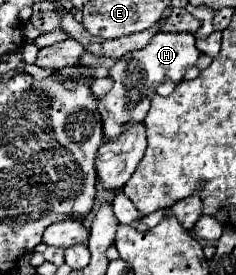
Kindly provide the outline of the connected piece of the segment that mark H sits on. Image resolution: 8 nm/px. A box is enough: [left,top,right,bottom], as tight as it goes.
[99,33,200,139]

